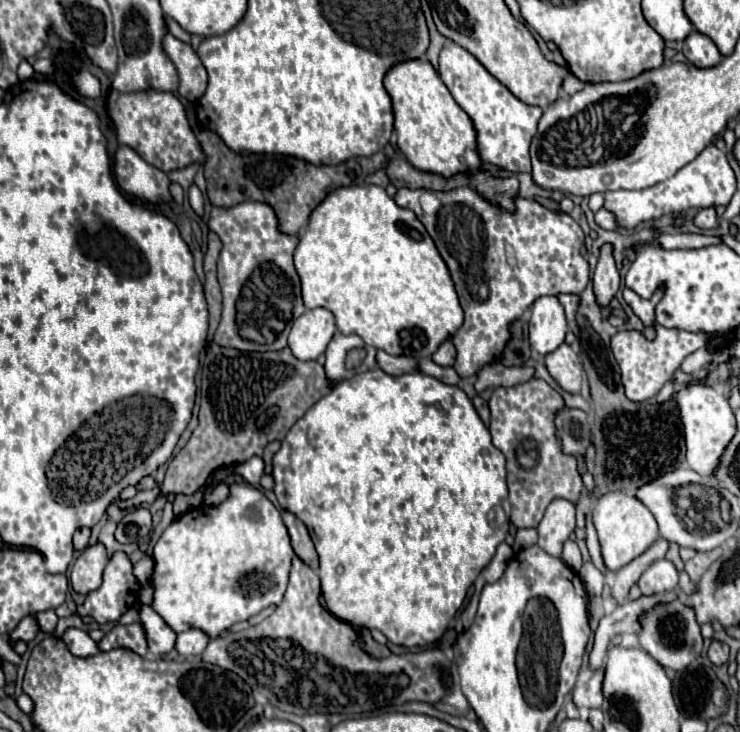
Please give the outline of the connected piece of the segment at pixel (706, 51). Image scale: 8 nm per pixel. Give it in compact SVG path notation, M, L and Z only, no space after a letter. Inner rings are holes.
M695 30L685 38L683 54L697 68L717 66L723 60L723 56L719 54L719 50L713 44L713 40L709 36L705 36L705 34L695 32Z

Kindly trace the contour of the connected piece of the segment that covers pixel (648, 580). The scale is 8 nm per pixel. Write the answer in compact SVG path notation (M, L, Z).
M657 560L645 574L639 578L639 588L643 594L655 594L655 592L665 592L675 588L679 582L677 568L669 560Z

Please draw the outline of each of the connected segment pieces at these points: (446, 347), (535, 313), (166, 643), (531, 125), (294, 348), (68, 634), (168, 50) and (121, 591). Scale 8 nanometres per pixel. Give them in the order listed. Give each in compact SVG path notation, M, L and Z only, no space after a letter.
M445 340L437 348L437 352L433 354L433 362L439 364L439 366L453 366L453 362L455 362L455 346L453 346L451 340Z
M543 296L533 304L529 320L531 348L541 356L555 352L565 342L567 320L563 306L555 296Z
M137 600L137 610L139 610L139 622L145 630L145 638L149 644L149 652L153 656L163 656L167 652L171 652L175 648L175 638L177 634L173 634L173 630L169 630L167 622L147 604Z
M447 44L439 56L439 76L453 94L455 102L469 114L477 130L477 146L483 162L495 164L513 174L531 172L529 144L543 114L539 106L523 104L515 98L495 76L491 76L481 62L459 44Z
M325 308L305 310L297 322L293 322L289 334L289 348L297 360L317 360L335 334L335 318Z
M69 628L69 630L65 630L65 634L61 636L61 640L67 644L67 648L71 650L71 654L75 654L79 658L89 658L89 656L99 654L97 642L85 630Z
M167 34L163 42L165 54L177 68L179 74L179 94L189 102L197 102L207 90L207 70L201 66L201 60L193 52L193 48L175 36Z
M117 552L109 560L103 572L103 584L99 590L89 592L85 604L77 606L79 616L93 616L97 624L117 622L137 600L139 584L133 576L131 562L127 554Z

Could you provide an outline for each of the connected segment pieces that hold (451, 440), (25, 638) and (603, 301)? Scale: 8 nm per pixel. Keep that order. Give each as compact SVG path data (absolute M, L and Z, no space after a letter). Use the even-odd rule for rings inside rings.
M381 368L363 372L353 376L351 380L339 382L331 394L323 396L315 406L307 410L303 418L299 418L293 428L287 432L285 440L281 442L279 452L273 456L273 480L275 480L275 498L281 510L295 514L309 530L315 550L321 562L321 590L327 604L327 610L353 624L365 626L369 630L381 630L389 642L399 646L425 646L443 636L447 626L459 606L463 604L469 586L475 582L479 572L493 560L497 546L505 540L509 532L509 490L507 490L507 470L505 470L505 456L497 450L491 442L491 434L481 422L473 402L459 386L449 386L439 382L427 374L403 374L403 376L389 376ZM501 508L505 520L499 524L491 524L489 514Z
M25 616L19 622L19 626L9 634L9 642L11 642L11 646L15 646L17 642L29 642L29 640L35 638L37 632L39 632L39 628L35 624L35 618L33 616Z
M603 246L595 274L593 274L593 292L601 308L607 308L611 304L611 300L619 290L619 284L621 284L621 278L611 254L611 246Z

